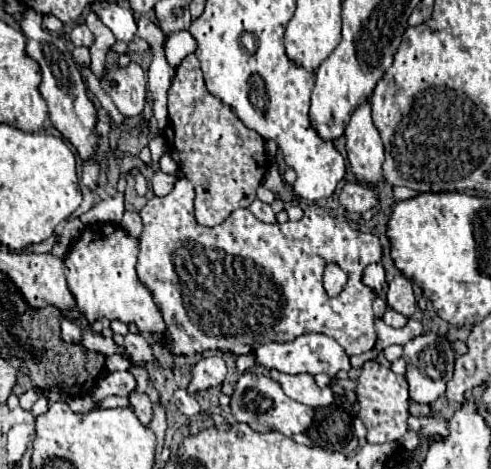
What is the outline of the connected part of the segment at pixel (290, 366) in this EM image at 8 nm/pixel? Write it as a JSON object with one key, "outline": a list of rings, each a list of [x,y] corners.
{"outline":[[[303,334],[299,338],[295,338],[293,342],[285,342],[285,344],[279,344],[279,342],[271,342],[271,344],[263,344],[255,350],[257,354],[257,362],[269,370],[279,370],[279,372],[285,372],[285,374],[327,374],[331,378],[337,376],[339,370],[351,370],[351,364],[349,364],[349,356],[343,352],[341,344],[329,336],[323,336],[323,334]]]}

